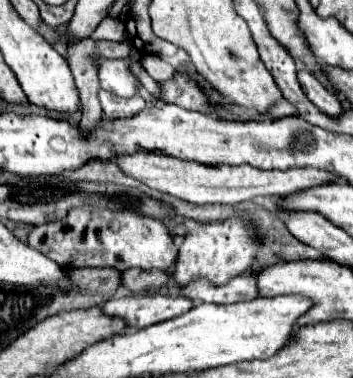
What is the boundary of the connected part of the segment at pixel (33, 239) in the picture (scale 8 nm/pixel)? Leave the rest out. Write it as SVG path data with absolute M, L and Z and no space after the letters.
M75 206L61 222L35 226L29 232L27 244L61 266L113 266L117 270L143 268L143 270L171 270L177 262L177 248L169 230L139 210L107 210L99 206Z

